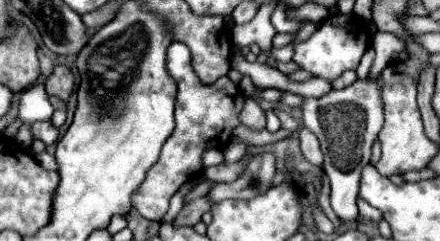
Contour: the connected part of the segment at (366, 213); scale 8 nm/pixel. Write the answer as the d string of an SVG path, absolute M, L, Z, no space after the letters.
M358 197L358 209L360 209L360 217L364 217L364 219L368 219L368 221L378 223L378 221L382 219L382 213L380 213L376 207L368 205L368 203L366 203L364 199L360 199L360 197Z

